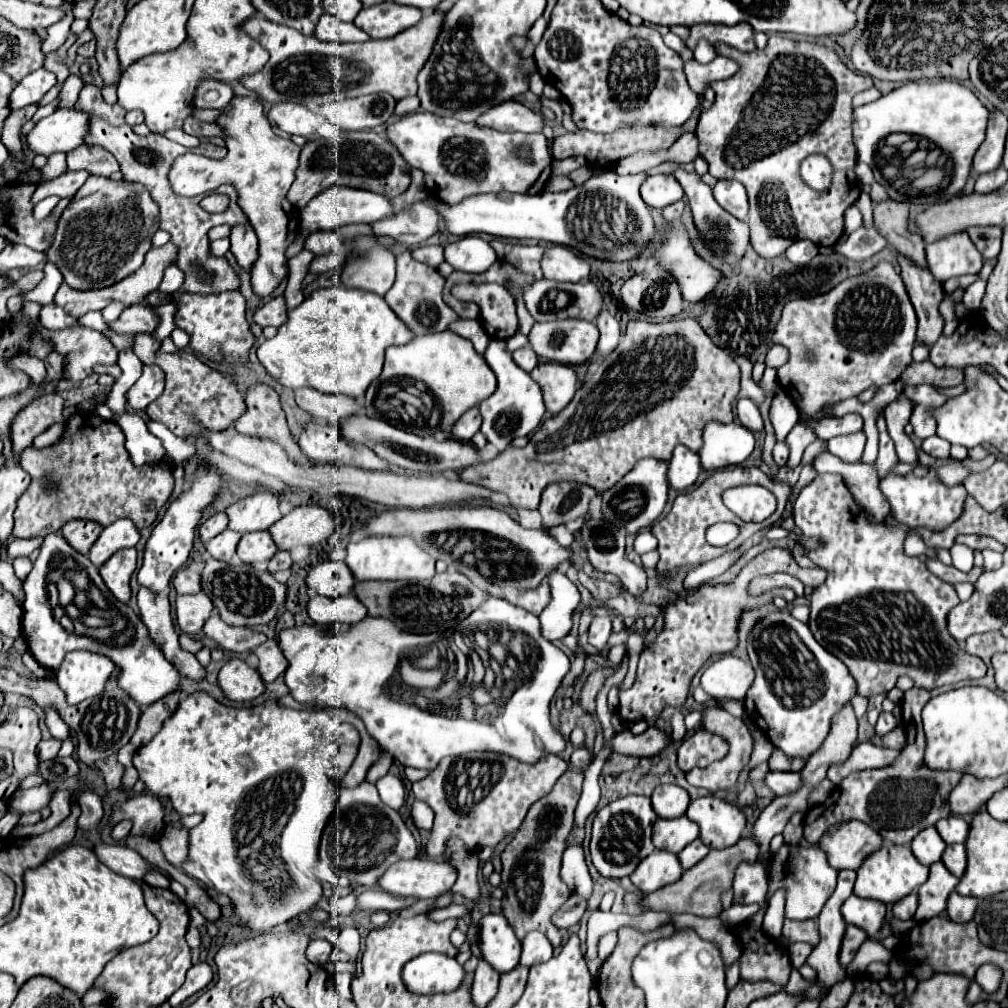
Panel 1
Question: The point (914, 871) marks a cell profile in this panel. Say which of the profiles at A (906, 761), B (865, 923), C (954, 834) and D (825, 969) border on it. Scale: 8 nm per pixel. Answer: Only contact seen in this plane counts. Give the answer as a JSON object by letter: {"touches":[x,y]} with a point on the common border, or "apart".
{"A":{"touches":[896,843]},"B":{"touches":[869,898]},"C":"apart","D":{"touches":[854,881]}}

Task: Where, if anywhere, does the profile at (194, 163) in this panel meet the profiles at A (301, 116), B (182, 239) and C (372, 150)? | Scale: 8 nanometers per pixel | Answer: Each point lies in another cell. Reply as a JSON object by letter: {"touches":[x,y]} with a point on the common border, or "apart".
{"A":{"touches":[268,119]},"B":{"touches":[193,153]},"C":{"touches":[294,174]}}

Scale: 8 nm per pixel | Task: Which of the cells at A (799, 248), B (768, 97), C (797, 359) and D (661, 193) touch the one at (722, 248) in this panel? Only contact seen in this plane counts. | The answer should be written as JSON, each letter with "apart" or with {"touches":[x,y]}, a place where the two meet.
{"A":"apart","B":{"touches":[749,232]},"C":"apart","D":{"touches":[679,183]}}

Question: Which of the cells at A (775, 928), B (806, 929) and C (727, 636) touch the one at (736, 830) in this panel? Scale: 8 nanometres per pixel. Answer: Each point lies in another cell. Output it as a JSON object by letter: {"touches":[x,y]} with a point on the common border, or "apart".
{"A":"apart","B":"apart","C":"apart"}

